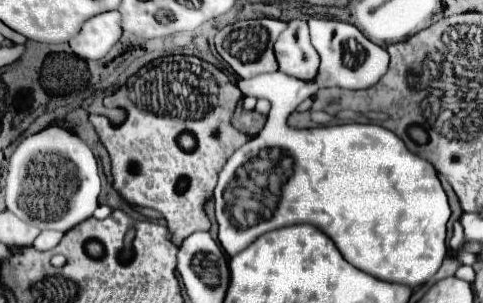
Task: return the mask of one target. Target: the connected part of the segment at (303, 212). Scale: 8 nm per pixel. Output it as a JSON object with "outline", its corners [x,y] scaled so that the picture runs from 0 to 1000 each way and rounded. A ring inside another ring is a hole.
{"outline":[[[642,56],[638,83],[646,149],[654,155],[667,195],[654,261],[627,267],[571,234],[493,267],[493,287],[505,314],[559,327],[563,360],[555,373],[547,426],[526,459],[505,472],[497,492],[489,492],[484,512],[468,531],[464,558],[455,564],[451,611],[443,624],[455,809],[476,848],[484,848],[542,769],[609,736],[650,736],[696,802],[712,855],[725,861],[733,881],[749,888],[754,901],[807,934],[836,934],[849,947],[870,941],[911,888],[915,855],[923,842],[919,795],[923,795],[923,729],[932,716],[932,683],[923,637],[911,611],[911,591],[903,578],[903,558],[882,525],[845,498],[845,485],[824,446],[787,413],[716,406],[692,419],[609,426],[592,406],[596,380],[609,370],[629,327],[650,320],[654,300],[667,287],[704,287],[704,267],[783,274],[787,254],[803,234],[807,201],[803,168],[758,129],[745,96],[712,69]],[[704,201],[720,201],[720,228],[696,228]],[[820,670],[828,677],[828,690],[816,683]]]}

